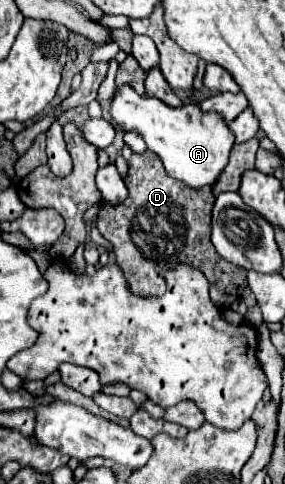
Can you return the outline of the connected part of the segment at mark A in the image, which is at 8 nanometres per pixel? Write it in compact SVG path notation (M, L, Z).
M122 84L112 98L110 116L124 128L124 132L138 130L148 150L162 160L166 172L190 188L212 186L228 166L234 134L228 130L226 122L218 118L218 114L206 114L198 108L198 104L172 108L154 96L140 96L130 84Z

